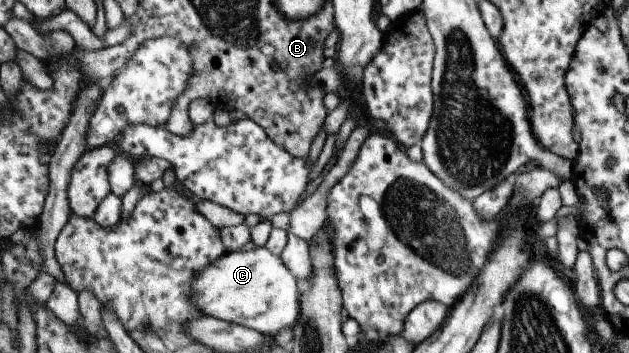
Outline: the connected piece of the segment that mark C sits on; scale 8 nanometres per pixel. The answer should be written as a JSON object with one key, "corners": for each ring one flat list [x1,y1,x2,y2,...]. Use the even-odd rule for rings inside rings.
{"corners":[[268,247,228,253,215,264,208,265,191,282,204,315,236,323,268,336,274,336,284,328,293,330,299,321,303,304,302,284,283,258,268,250]]}

